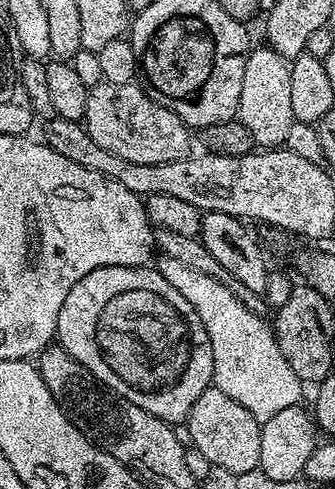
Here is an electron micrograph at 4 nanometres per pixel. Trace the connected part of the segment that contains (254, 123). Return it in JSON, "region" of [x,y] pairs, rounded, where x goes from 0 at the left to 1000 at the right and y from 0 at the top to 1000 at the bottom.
{"region":[[[803,94],[749,100],[734,119],[704,237],[749,272],[767,301],[821,305],[851,292],[860,266],[878,249],[869,151],[863,129]]]}

